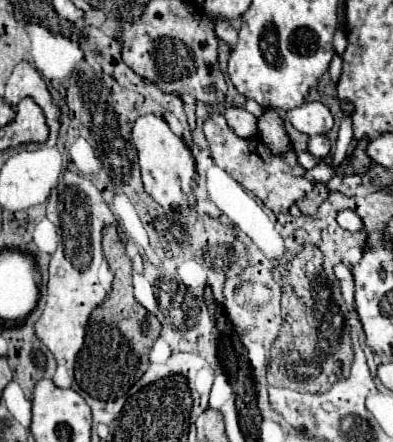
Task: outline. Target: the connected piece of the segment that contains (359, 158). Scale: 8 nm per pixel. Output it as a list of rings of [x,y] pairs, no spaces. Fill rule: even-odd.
[[[360,140],[356,150],[354,150],[354,162],[352,166],[348,166],[342,174],[352,174],[352,172],[368,172],[368,166],[370,166],[370,158],[364,154],[364,148],[368,146],[368,140]]]

